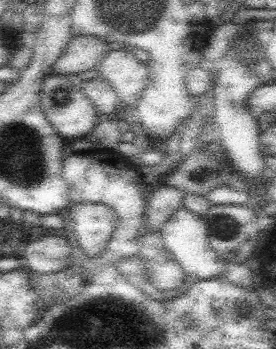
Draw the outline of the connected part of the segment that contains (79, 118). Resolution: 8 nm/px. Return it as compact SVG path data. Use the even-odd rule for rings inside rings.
M49 74L43 82L40 92L40 104L47 120L51 122L55 132L62 138L73 138L89 134L102 117L95 110L95 104L85 96L82 86L73 88L77 80L70 79L66 75Z

